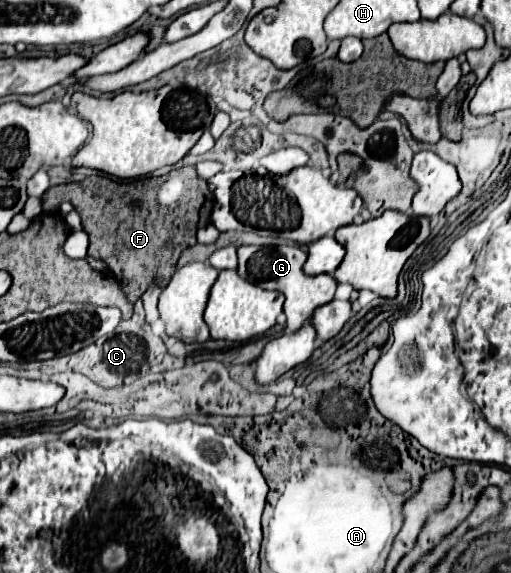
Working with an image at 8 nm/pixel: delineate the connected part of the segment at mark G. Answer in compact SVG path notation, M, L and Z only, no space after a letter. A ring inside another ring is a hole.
M242 245L238 247L238 275L246 281L260 285L262 289L276 289L284 293L284 315L286 315L286 329L298 331L314 313L316 307L326 305L330 299L334 299L336 281L332 275L316 275L310 277L302 271L302 265L306 261L306 253L298 249L296 245L280 245L280 247L256 247L256 245Z

